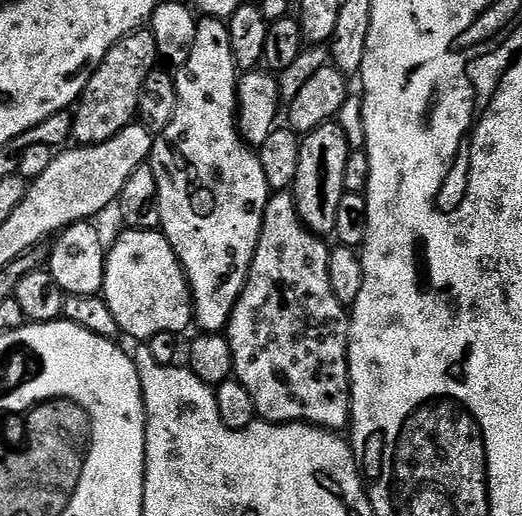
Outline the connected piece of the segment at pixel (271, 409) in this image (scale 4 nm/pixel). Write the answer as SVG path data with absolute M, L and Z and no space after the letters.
M291 191L272 192L269 195L262 222L262 234L258 238L258 246L254 250L254 258L244 283L244 289L234 306L231 318L228 320L226 335L232 351L232 370L235 379L239 380L241 386L246 390L246 394L250 394L256 407L256 416L270 424L302 423L314 424L318 428L329 430L344 430L349 427L352 418L352 397L348 387L348 325L350 316L345 305L338 302L338 298L330 286L330 270L328 269L330 248L329 245L324 244L327 243L321 237L315 236L302 222L296 209L296 197Z

